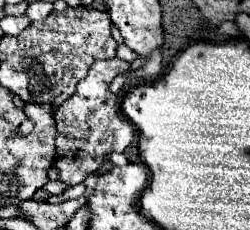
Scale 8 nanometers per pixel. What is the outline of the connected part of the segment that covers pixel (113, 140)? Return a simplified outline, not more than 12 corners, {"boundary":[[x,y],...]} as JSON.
{"boundary":[[95,60],[55,110],[55,170],[81,184],[135,138],[109,84],[129,62]]}

